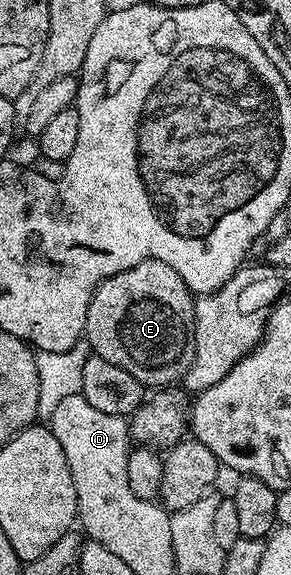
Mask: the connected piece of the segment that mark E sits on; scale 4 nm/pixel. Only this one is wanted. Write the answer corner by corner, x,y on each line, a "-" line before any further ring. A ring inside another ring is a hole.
149,259
105,279
95,288
87,312
85,340
94,356
109,359
117,367
129,371
145,387
171,387
182,382
193,363
195,350
195,297
181,275
157,259

